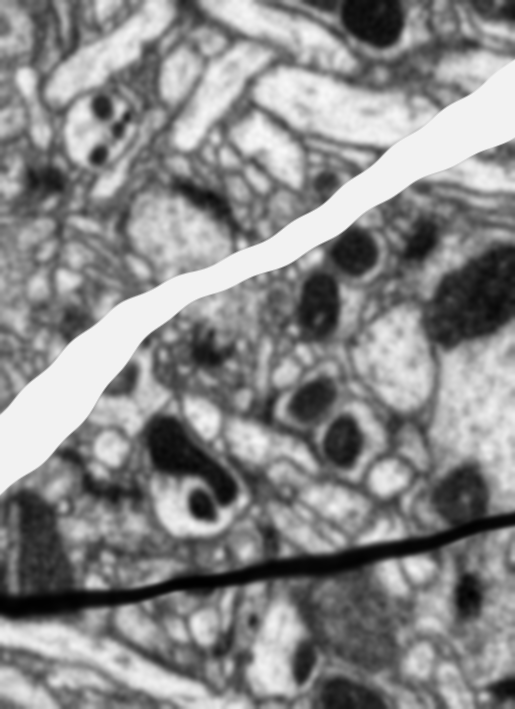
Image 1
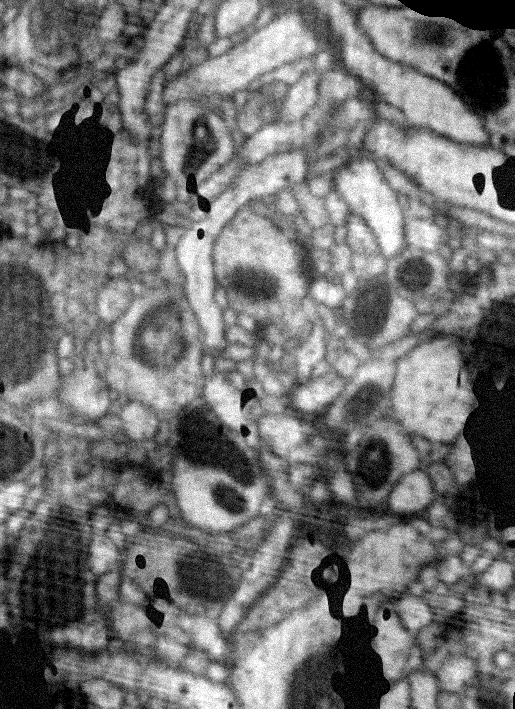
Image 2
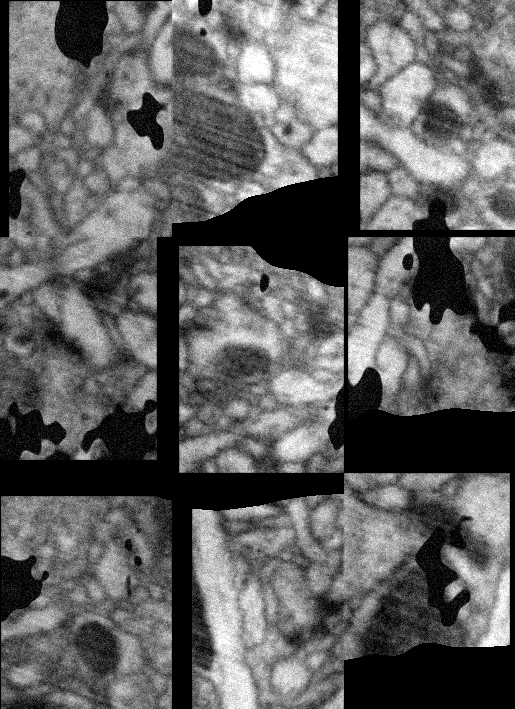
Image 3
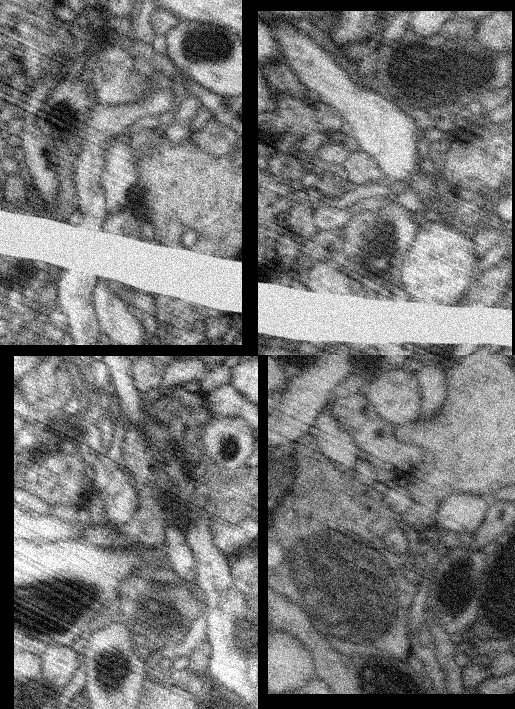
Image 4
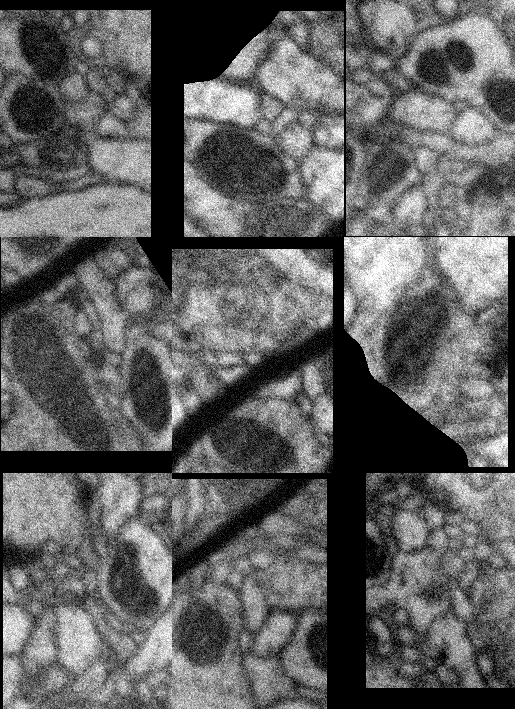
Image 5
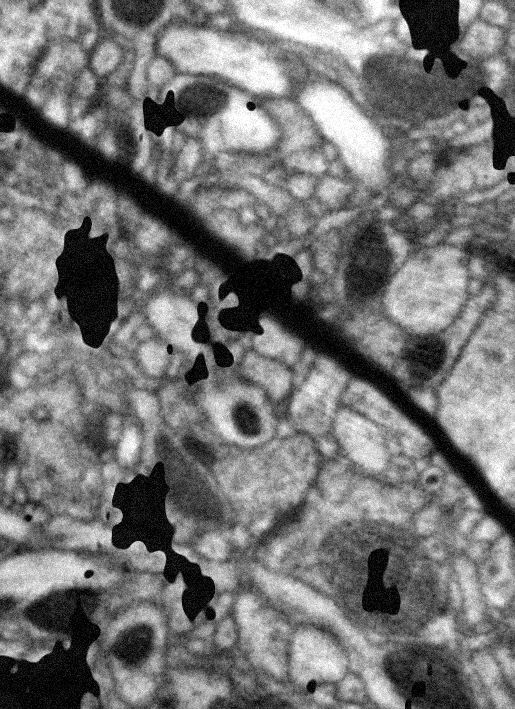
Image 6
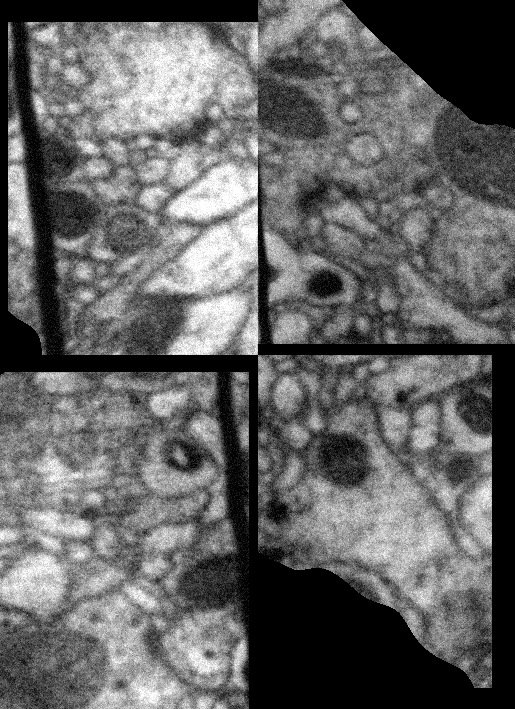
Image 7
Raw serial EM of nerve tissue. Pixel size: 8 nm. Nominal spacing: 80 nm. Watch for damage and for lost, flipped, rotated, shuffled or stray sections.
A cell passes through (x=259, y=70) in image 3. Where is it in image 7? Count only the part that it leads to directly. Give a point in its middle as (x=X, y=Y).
(x=286, y=398)

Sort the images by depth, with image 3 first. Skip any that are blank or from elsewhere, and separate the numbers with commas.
3, 4, 6, 7, 5, 1, 2

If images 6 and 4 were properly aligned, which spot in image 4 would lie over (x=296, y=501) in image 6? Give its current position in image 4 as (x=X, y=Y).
(x=273, y=505)

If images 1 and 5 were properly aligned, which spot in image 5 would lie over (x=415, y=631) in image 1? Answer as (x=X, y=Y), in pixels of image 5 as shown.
(x=211, y=507)

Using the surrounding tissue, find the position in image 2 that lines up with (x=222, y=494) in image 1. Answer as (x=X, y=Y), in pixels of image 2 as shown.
(x=240, y=483)

